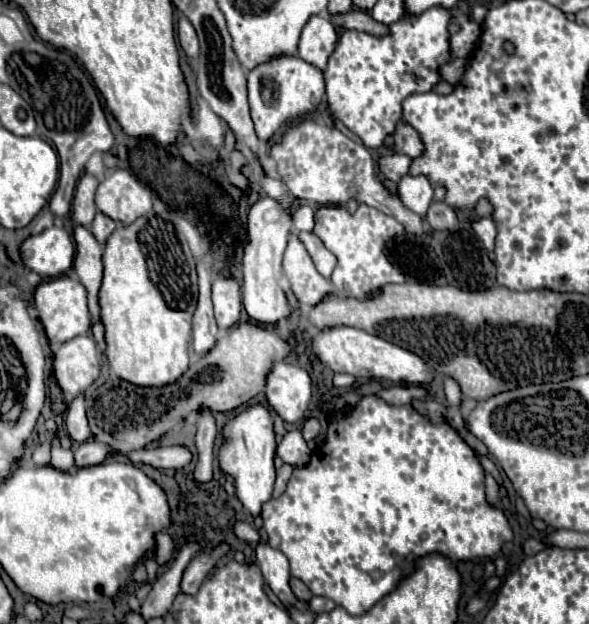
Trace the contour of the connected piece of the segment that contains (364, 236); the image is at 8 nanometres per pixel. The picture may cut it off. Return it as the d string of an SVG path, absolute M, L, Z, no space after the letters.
M361 204L355 214L349 214L343 206L327 206L315 212L315 234L337 256L337 268L333 270L331 282L335 292L341 296L353 296L361 300L371 296L379 286L387 282L405 280L399 268L395 268L385 256L385 244L393 236L403 234L403 226L395 218L385 216L383 212L365 204Z

